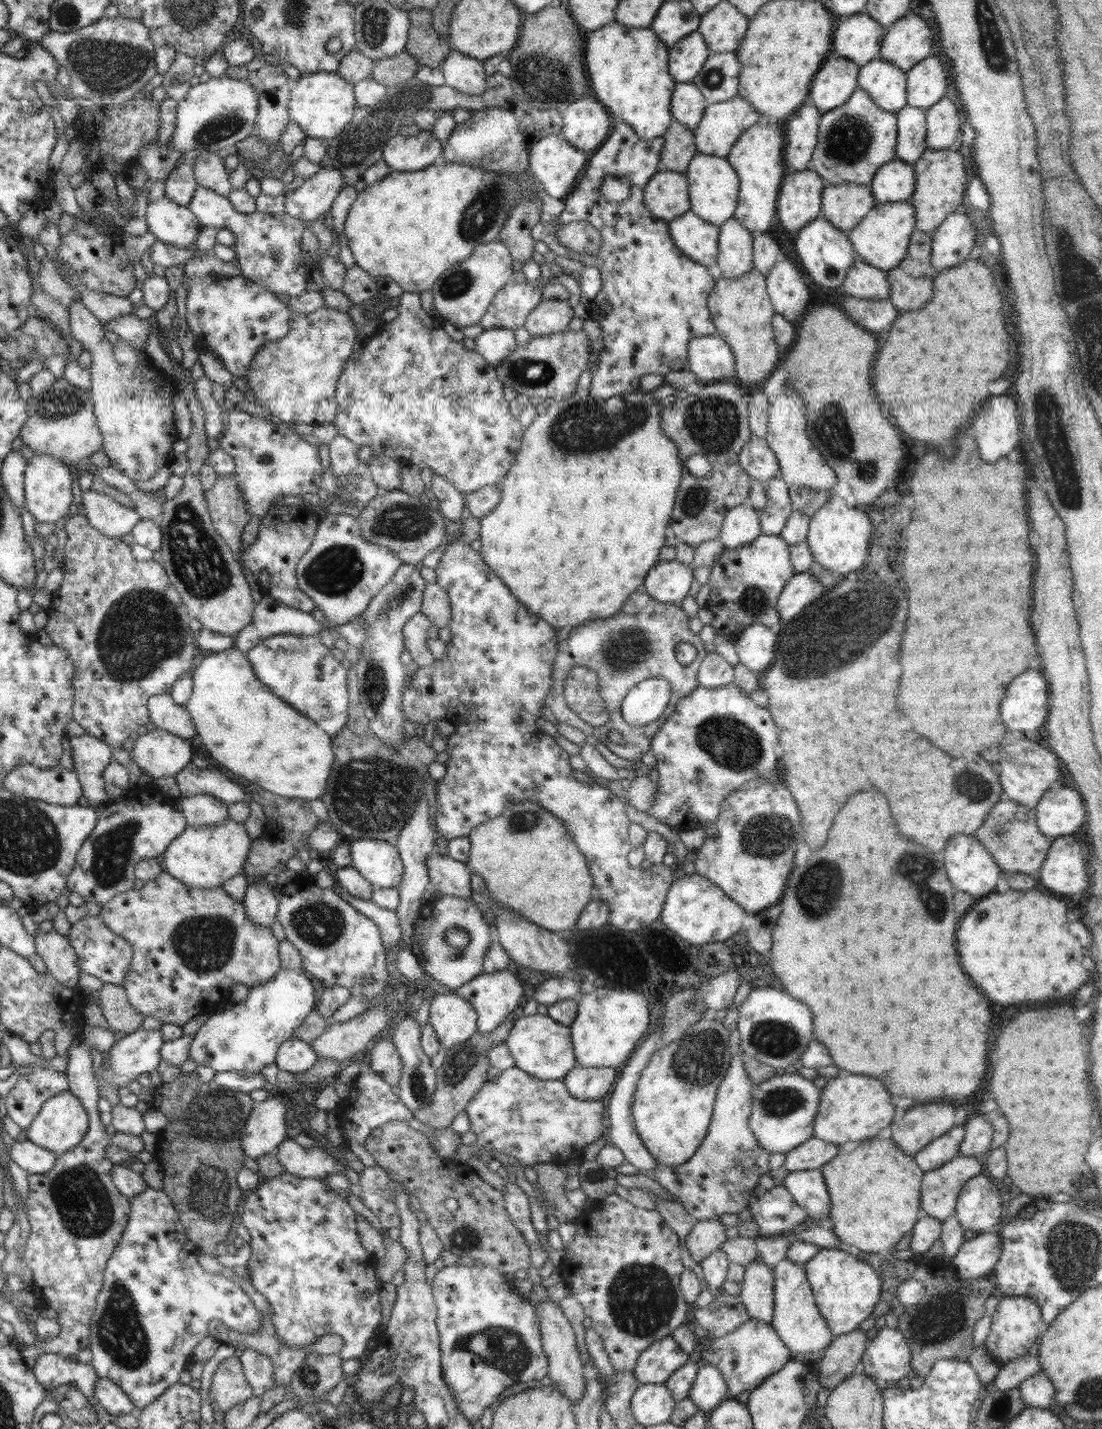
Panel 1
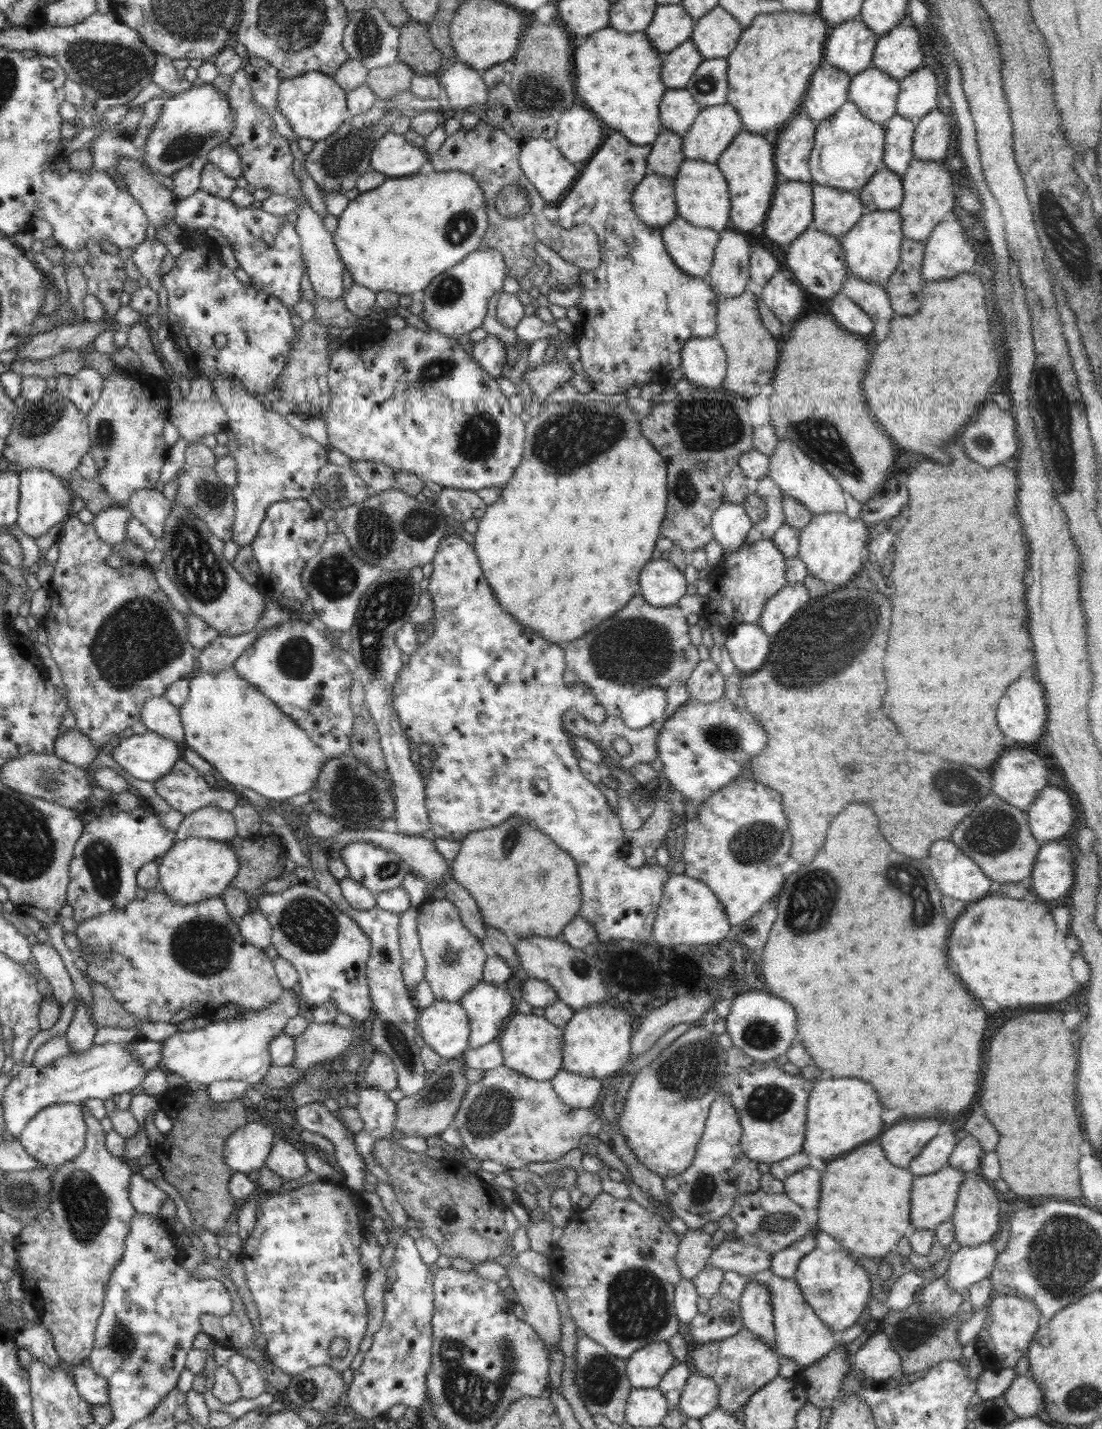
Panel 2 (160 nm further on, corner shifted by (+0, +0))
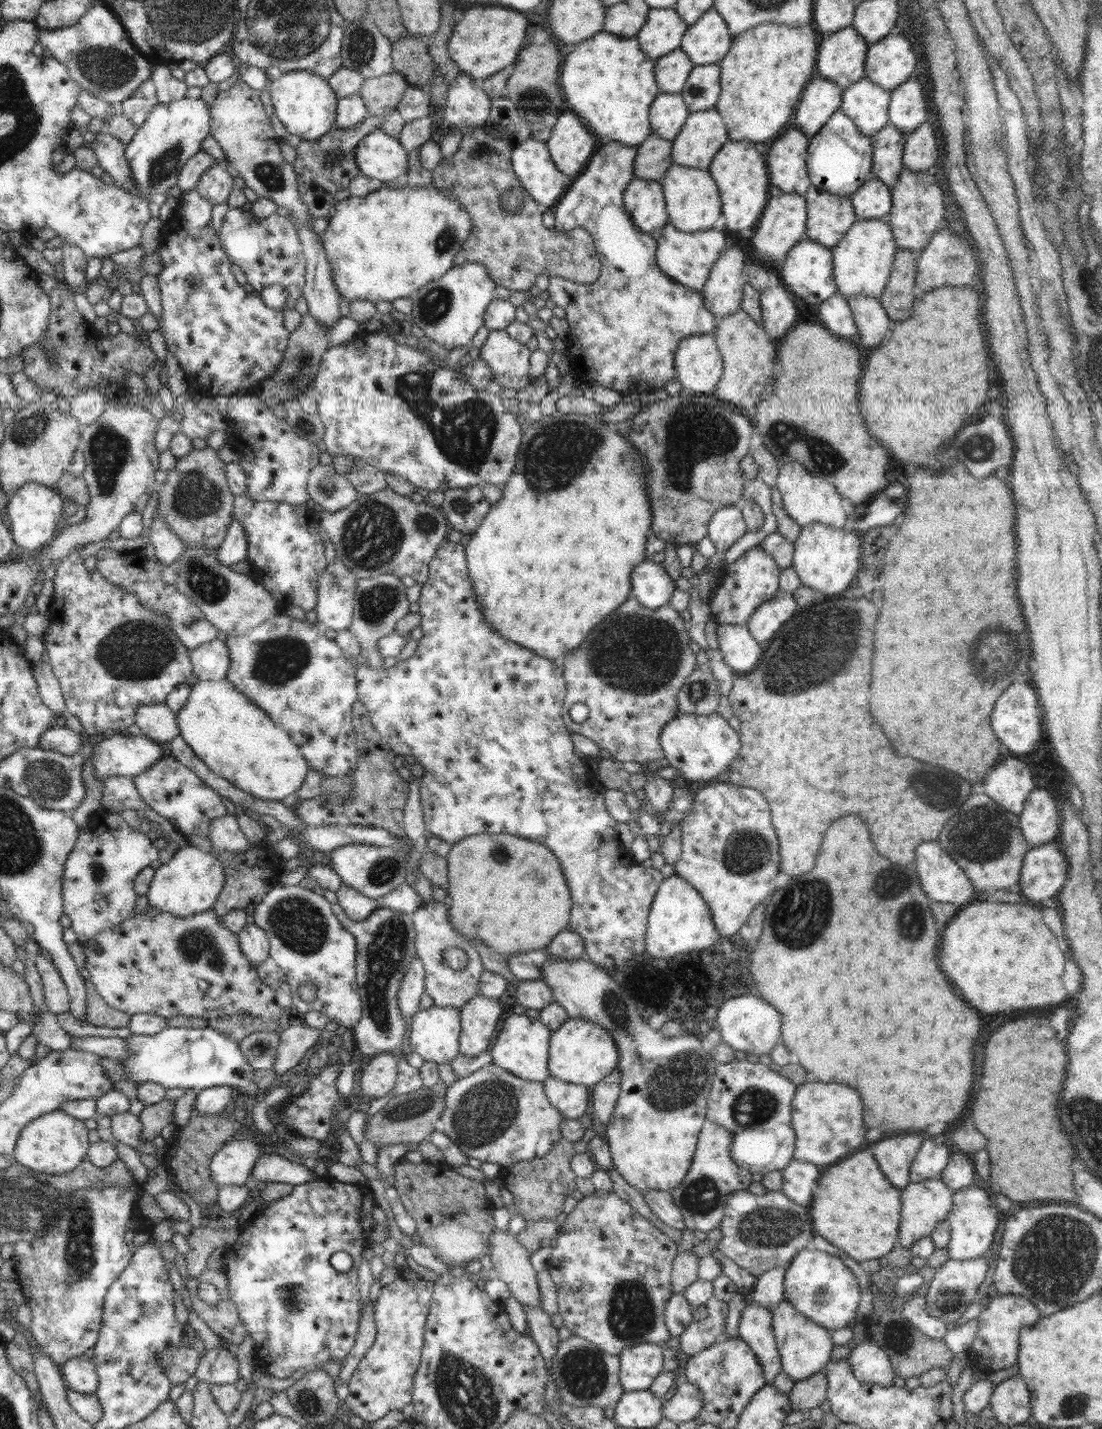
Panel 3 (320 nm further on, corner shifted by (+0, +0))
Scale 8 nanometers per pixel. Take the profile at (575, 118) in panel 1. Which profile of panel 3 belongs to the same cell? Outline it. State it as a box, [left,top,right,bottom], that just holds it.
[545,110,599,178]

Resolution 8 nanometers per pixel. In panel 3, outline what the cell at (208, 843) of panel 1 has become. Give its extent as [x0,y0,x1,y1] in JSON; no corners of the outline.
[145,841,226,916]

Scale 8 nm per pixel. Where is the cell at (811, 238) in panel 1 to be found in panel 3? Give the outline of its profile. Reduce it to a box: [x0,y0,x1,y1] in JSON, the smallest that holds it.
[780,237,837,304]

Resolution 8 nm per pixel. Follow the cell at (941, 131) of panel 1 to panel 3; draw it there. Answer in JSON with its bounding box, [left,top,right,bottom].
[902,120,940,172]

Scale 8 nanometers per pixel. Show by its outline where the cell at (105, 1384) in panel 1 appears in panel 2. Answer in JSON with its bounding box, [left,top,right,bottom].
[69,1363,108,1405]

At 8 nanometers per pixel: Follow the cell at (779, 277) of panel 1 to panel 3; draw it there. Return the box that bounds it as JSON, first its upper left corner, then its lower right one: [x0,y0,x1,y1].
[759,285,798,342]

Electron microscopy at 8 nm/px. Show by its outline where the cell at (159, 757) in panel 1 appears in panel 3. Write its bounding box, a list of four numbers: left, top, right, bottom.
[92,732,164,781]

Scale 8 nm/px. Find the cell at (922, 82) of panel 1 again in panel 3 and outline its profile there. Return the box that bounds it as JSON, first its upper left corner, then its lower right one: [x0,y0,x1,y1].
[889,76,931,133]

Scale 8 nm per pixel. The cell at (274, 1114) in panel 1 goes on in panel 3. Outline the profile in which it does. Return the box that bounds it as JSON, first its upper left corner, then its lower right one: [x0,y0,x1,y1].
[209,1140,262,1186]

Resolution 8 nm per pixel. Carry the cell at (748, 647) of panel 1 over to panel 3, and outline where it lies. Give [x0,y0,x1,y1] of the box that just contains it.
[716,623,764,675]

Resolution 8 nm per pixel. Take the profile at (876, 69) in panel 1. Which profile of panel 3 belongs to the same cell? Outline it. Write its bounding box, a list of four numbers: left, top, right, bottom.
[839,76,890,136]

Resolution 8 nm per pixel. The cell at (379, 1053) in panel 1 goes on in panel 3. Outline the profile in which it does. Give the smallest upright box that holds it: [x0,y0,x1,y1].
[357,1052,399,1098]

